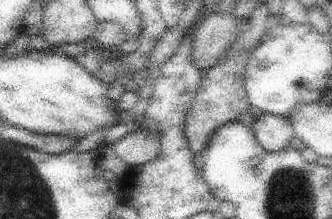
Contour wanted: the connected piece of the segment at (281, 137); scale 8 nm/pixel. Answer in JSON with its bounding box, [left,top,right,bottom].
[251,113,295,152]

